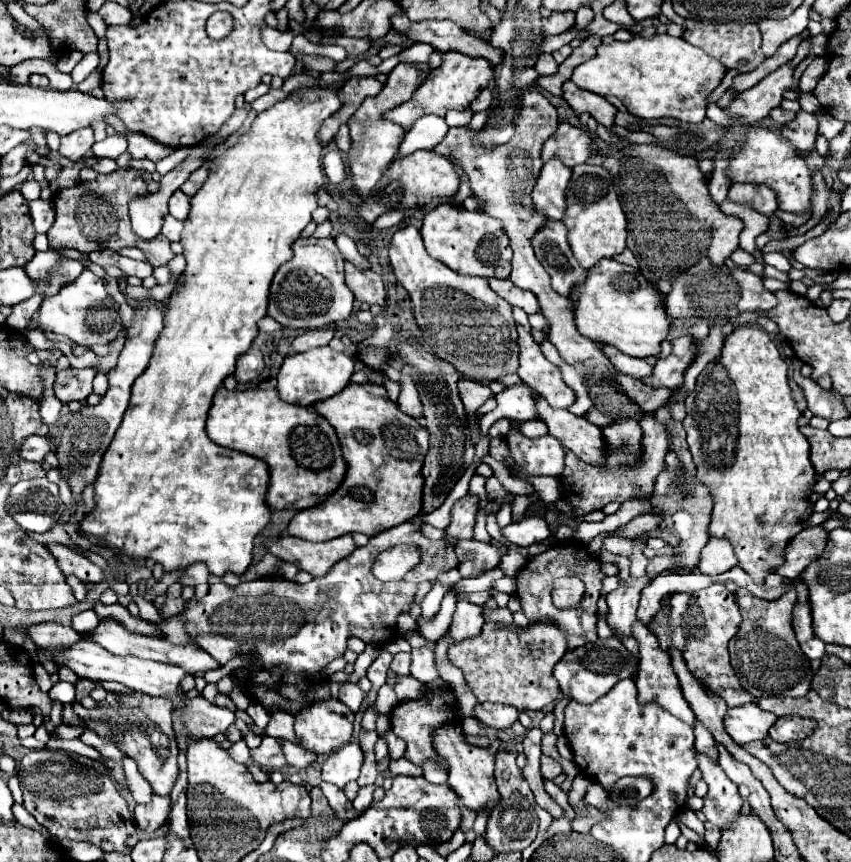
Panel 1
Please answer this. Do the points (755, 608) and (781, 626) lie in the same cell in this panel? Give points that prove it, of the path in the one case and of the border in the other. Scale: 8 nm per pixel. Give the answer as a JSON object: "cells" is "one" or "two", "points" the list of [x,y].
{"cells":"one","points":[[768,618]]}

